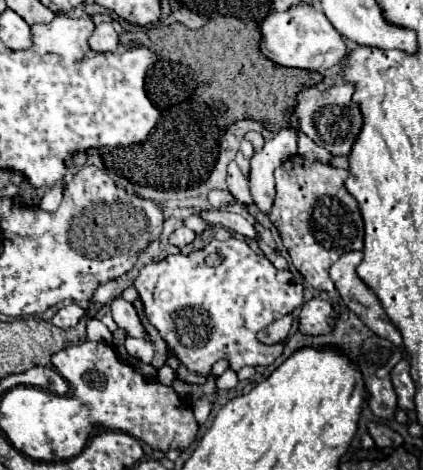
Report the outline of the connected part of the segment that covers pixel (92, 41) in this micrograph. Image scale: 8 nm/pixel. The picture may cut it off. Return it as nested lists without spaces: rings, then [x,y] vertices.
[[[109,22],[97,24],[95,32],[89,38],[89,48],[93,52],[115,52],[117,46],[119,46],[119,40],[113,26]]]

